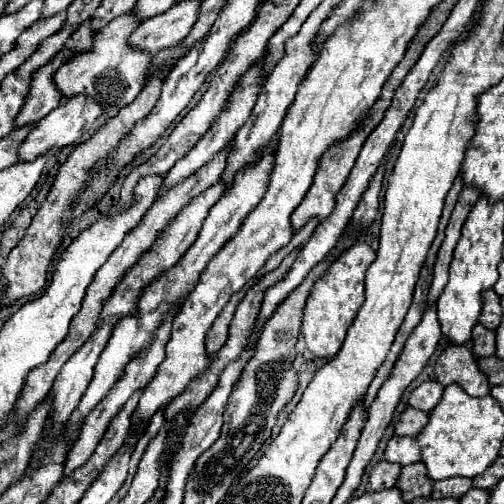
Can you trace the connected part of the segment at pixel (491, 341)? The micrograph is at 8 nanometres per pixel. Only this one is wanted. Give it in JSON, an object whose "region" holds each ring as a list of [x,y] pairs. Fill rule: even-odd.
{"region":[[[475,324],[471,332],[471,340],[473,340],[473,354],[477,358],[495,354],[495,332],[493,330],[487,330],[485,326]]]}

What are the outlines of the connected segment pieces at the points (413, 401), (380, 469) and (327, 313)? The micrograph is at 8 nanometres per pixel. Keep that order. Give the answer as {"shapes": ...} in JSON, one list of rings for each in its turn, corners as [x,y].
{"shapes":[[[[423,382],[419,384],[411,394],[409,394],[409,406],[423,410],[423,412],[431,412],[435,408],[435,404],[441,400],[443,394],[443,386],[437,382]]],[[[385,462],[375,464],[369,472],[369,488],[375,492],[391,488],[395,484],[399,472],[401,472],[399,464],[385,464]]],[[[357,240],[349,250],[345,250],[329,270],[313,284],[313,290],[307,298],[303,310],[303,336],[307,348],[319,358],[331,358],[339,352],[349,326],[355,320],[357,310],[363,304],[363,288],[365,288],[365,272],[375,260],[375,252],[363,240]]]]}

